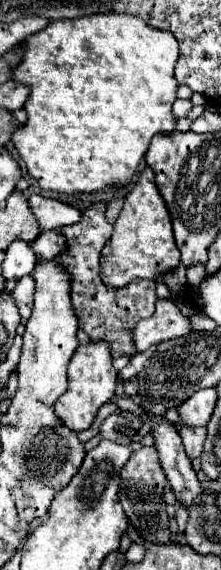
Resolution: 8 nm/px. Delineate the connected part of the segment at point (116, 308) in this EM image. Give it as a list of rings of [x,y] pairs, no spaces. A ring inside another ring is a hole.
[[[92,203],[82,211],[80,223],[62,227],[60,233],[66,237],[66,251],[56,255],[56,261],[60,263],[60,267],[66,267],[66,273],[70,275],[70,297],[80,327],[90,335],[92,341],[106,339],[110,343],[112,357],[128,355],[132,359],[136,355],[132,331],[140,319],[150,317],[154,313],[154,303],[158,299],[156,281],[136,279],[134,283],[130,283],[130,287],[122,287],[118,291],[110,291],[110,287],[102,283],[98,263],[100,251],[112,235],[112,225],[106,219],[106,203]]]

